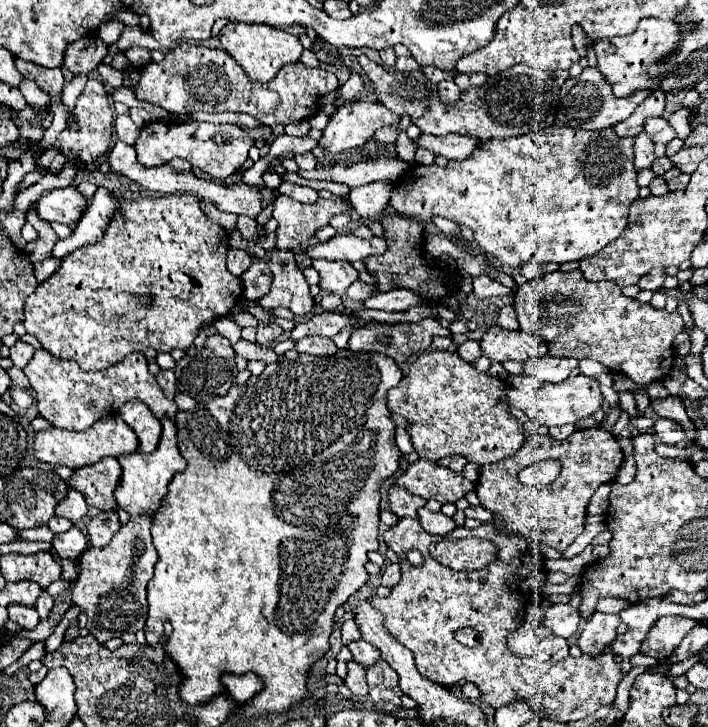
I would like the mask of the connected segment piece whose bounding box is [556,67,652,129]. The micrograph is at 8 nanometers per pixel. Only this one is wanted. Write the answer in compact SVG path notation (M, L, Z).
M584 69L580 77L576 79L566 79L562 89L560 89L560 105L556 113L556 121L568 127L582 127L582 129L602 129L602 127L612 127L632 115L632 111L650 95L650 89L636 89L634 93L618 99L612 93L610 83L598 69Z

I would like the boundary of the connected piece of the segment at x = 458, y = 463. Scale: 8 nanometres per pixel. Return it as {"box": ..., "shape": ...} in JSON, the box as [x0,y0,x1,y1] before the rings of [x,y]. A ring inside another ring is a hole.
{"box":[438,455,468,473],"shape":[[[450,455],[450,457],[444,457],[444,459],[440,459],[438,463],[440,463],[442,467],[450,467],[452,471],[460,473],[468,461],[466,461],[464,457],[460,457],[460,455]]]}

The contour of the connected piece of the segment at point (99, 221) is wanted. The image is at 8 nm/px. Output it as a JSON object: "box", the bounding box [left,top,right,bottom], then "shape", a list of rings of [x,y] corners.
{"box":[52,187,116,259],"shape":[[[98,187],[92,205],[80,217],[74,233],[66,239],[60,239],[54,245],[52,257],[62,259],[68,253],[72,253],[72,249],[88,245],[90,241],[98,241],[98,237],[104,233],[104,225],[108,225],[108,217],[112,217],[112,209],[116,209],[114,193],[108,191],[106,187]]]}

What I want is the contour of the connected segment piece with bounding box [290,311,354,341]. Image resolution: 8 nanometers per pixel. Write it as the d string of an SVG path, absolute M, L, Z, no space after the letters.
M324 311L324 313L316 313L312 315L308 321L302 321L298 323L290 337L294 341L302 339L302 337L308 337L308 335L320 335L320 337L334 337L342 327L346 325L354 325L354 319L350 315L344 315L344 313L330 313L330 311Z

